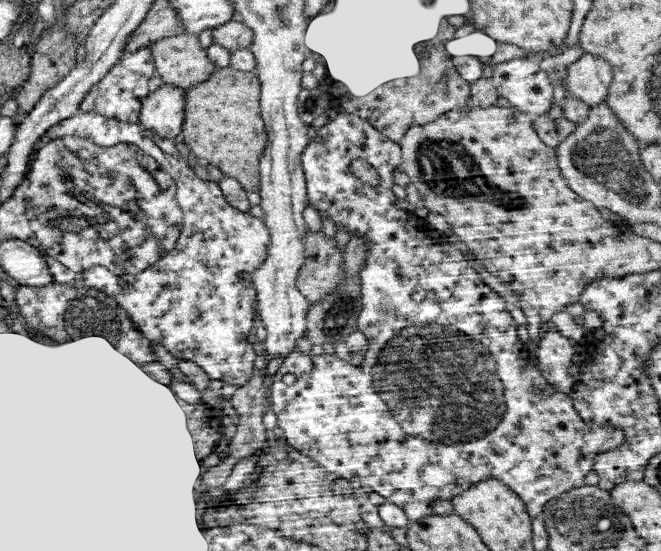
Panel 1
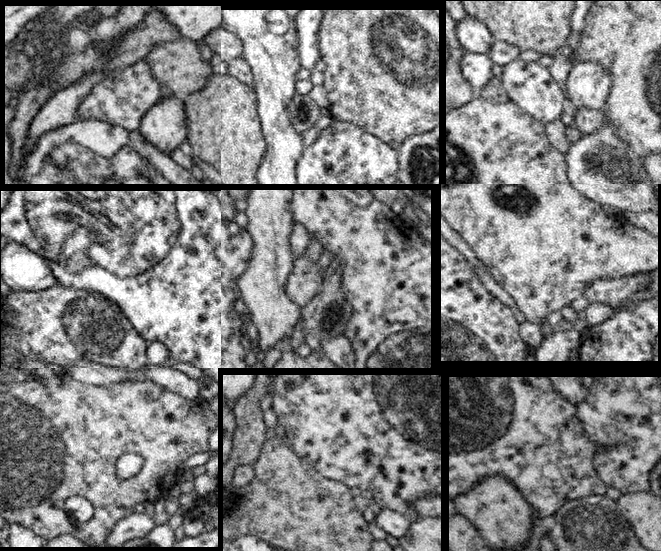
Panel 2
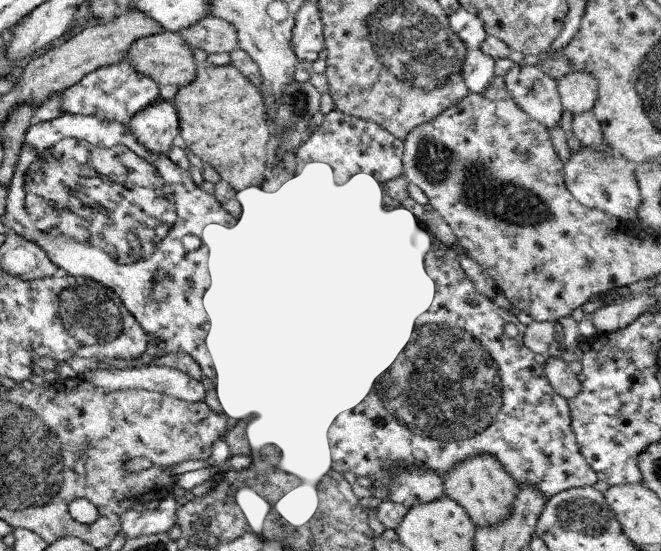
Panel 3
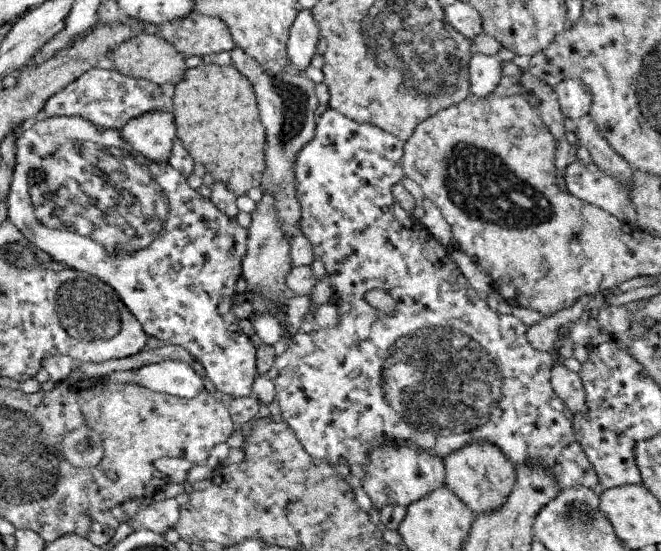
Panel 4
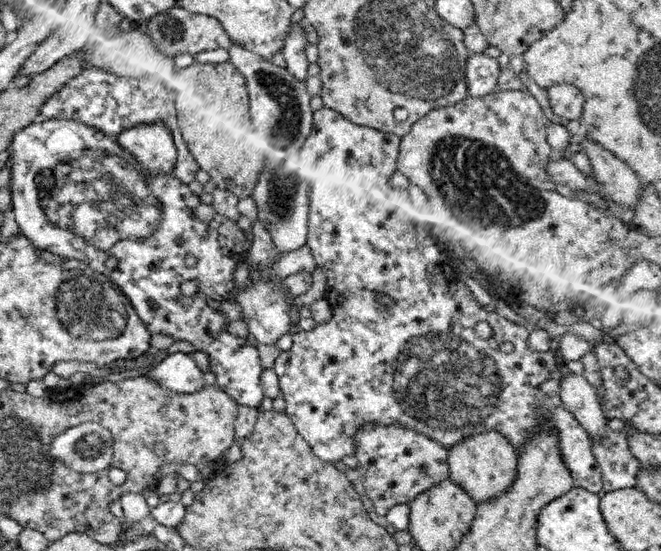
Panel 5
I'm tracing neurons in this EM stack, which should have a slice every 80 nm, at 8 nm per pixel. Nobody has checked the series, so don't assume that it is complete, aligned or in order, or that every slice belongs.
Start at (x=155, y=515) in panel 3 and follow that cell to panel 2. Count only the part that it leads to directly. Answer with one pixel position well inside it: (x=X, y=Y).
(x=132, y=526)

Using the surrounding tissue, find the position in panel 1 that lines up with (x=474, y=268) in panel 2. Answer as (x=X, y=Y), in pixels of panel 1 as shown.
(x=478, y=275)

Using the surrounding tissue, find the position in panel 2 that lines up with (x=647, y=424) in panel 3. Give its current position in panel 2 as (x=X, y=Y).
(x=655, y=433)

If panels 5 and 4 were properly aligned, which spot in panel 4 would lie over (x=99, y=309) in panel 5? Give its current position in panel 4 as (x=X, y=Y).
(x=95, y=307)

